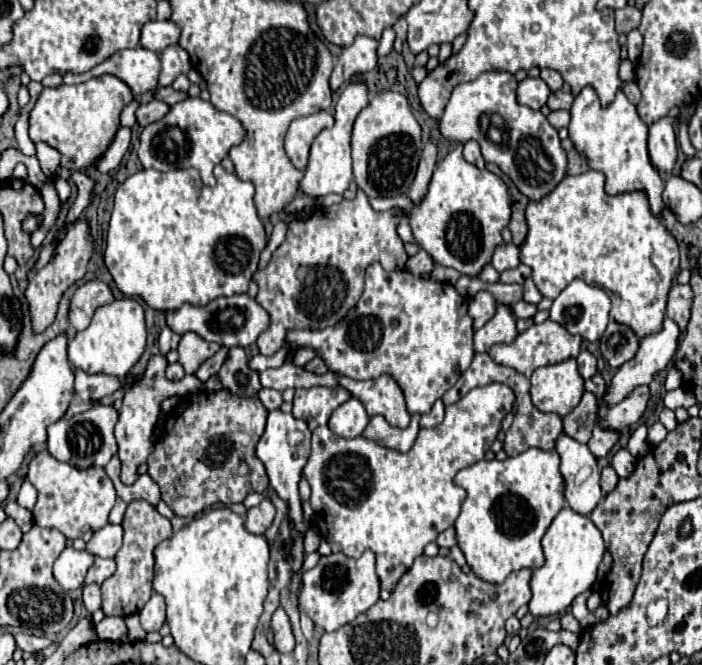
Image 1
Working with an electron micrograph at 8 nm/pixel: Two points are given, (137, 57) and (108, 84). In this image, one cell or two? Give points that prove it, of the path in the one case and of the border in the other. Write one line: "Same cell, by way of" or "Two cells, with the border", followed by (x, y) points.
Two cells, with the border (63, 84), (74, 85), (100, 77), (101, 75), (115, 75), (115, 77), (119, 77), (121, 81), (124, 81), (131, 88), (136, 98)

